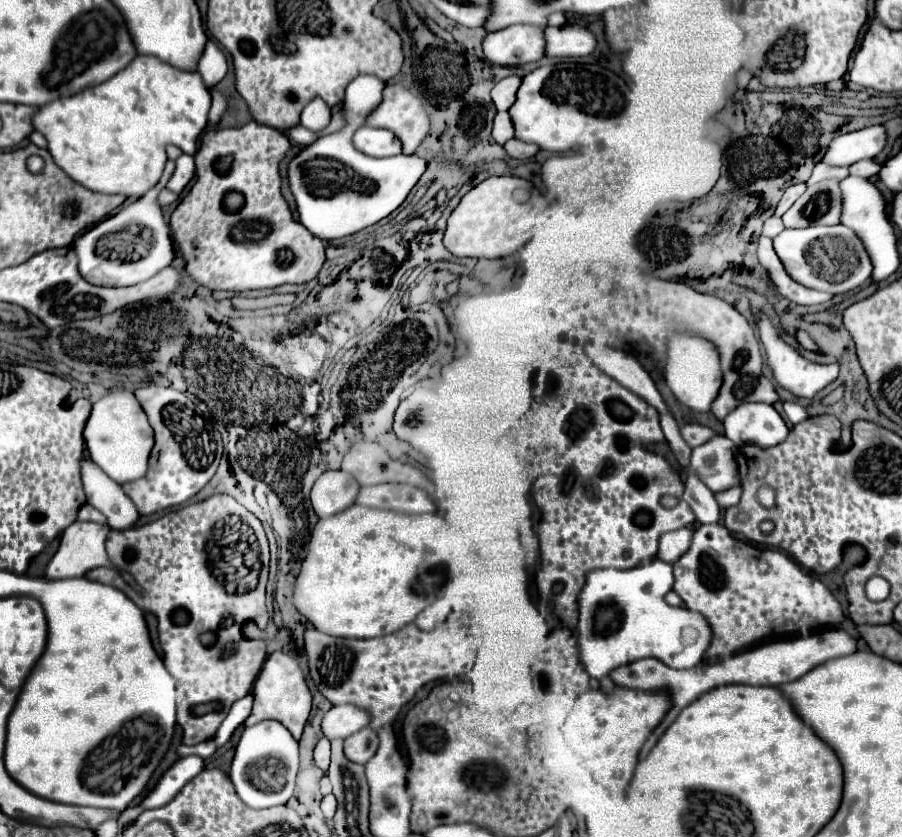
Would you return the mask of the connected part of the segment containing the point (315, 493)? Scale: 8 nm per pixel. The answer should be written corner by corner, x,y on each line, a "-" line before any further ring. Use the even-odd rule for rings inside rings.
343,470
325,472
311,488
311,504
319,518
333,516
355,502
359,484

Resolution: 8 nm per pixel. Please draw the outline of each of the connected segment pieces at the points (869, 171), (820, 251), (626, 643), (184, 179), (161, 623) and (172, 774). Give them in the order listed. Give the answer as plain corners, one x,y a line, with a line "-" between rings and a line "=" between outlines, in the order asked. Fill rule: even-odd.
861,160
861,162
855,162
849,166
849,174
853,176
861,176
861,178
871,178
879,172
879,164
873,162
873,160
=
811,226
811,228
799,228
799,230
783,230
779,236
773,238
773,248
787,268
787,274
813,290
823,290
831,294
845,294
853,288
859,288
865,284
871,276
871,260
861,244
861,240
855,236
855,232
849,228
849,240
843,238
845,226
=
659,558
629,570
603,568
587,574
587,582
579,594
577,642
579,660
593,678
599,680
613,668
647,656
655,656
675,670
695,668
703,662
711,644
711,628
707,628
699,612
669,606
663,596
671,588
673,568
=
181,154
175,162
177,162
177,168
175,168
175,172
173,172
167,188
179,194
187,186
187,182
193,178
195,164
193,164
193,156
187,156
187,154
=
215,494
203,502
169,512
155,522
127,530
111,530
105,542
111,566
93,568
85,574
89,580
119,588
141,610
157,616
163,664
177,680
177,724
183,730
183,744
187,746
195,746
213,738
231,704
251,692
251,686
267,656
263,640
249,640
243,636
245,622
257,622
261,628
265,628
269,620
263,592
255,588
255,592
247,592
247,596
227,596
227,592
215,584
211,572
207,572
207,564
203,564
203,544
207,544
207,532
211,532
211,524
215,524
215,520
225,520
231,516
231,512
239,512
239,508
241,504
231,496
=
191,754
191,756
179,758
167,772
161,774
153,790
149,790
149,794
139,802
139,806
149,810
149,808
161,808
169,804
169,800
175,798
175,794
203,768
205,768
205,760
201,756

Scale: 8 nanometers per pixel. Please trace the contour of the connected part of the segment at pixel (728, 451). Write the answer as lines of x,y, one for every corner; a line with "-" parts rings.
713,436
709,442
693,448
689,470
703,480
713,492
739,484
735,444
727,436

